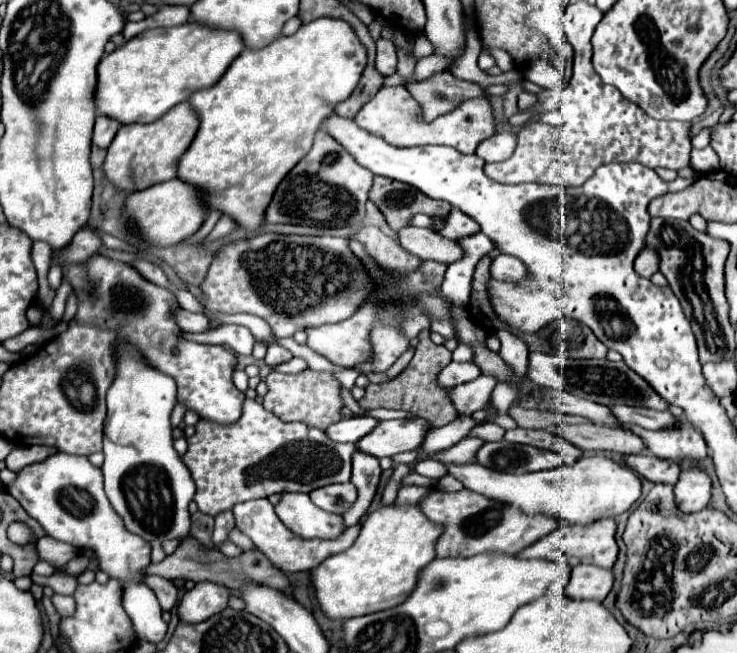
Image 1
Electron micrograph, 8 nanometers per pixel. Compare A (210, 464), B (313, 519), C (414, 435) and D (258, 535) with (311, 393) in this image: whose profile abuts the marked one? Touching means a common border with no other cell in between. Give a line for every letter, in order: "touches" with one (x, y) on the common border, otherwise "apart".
A: touches (290, 421)
B: apart
C: apart
D: apart

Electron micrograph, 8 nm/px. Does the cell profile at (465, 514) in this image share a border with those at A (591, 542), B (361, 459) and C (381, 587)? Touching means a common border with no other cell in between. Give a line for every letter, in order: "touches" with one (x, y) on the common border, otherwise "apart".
A: touches (539, 539)
B: apart
C: touches (434, 523)

